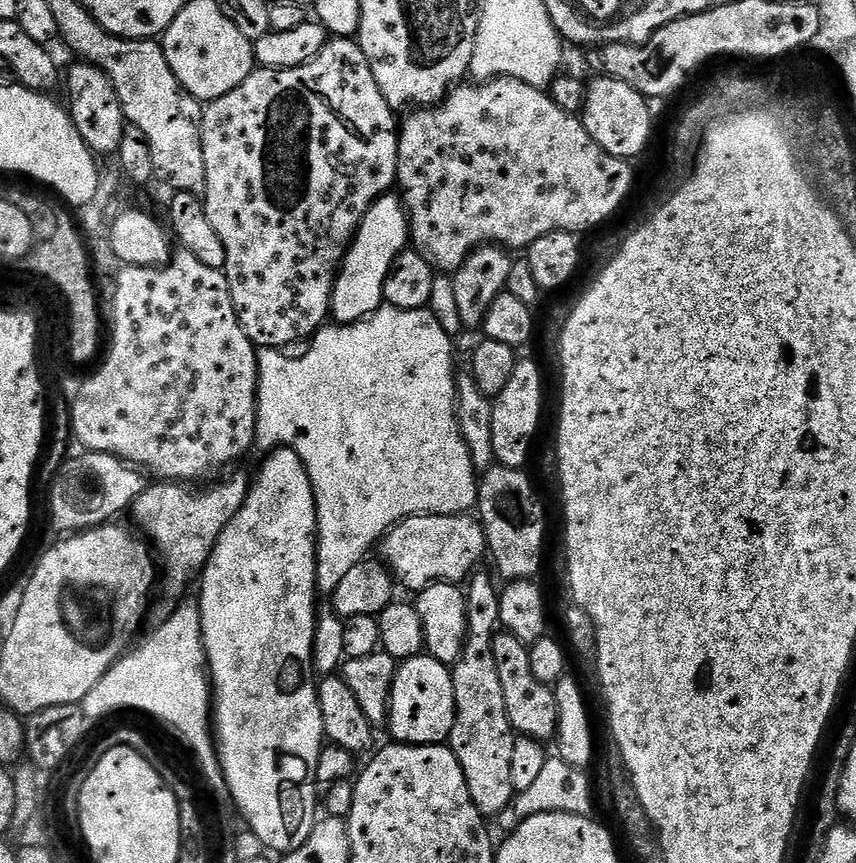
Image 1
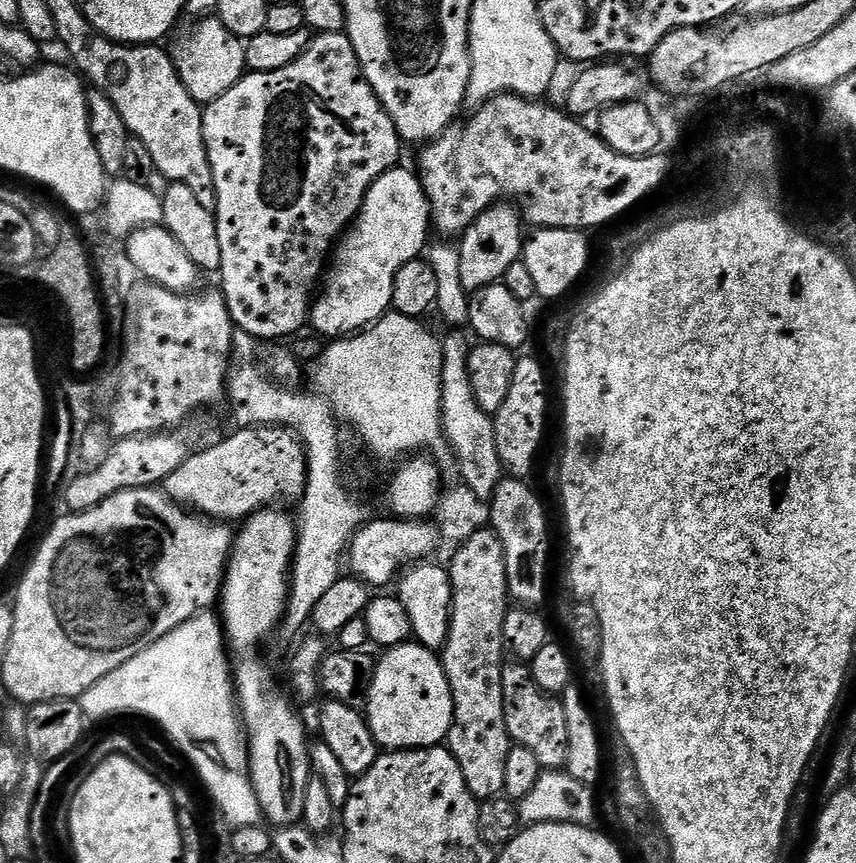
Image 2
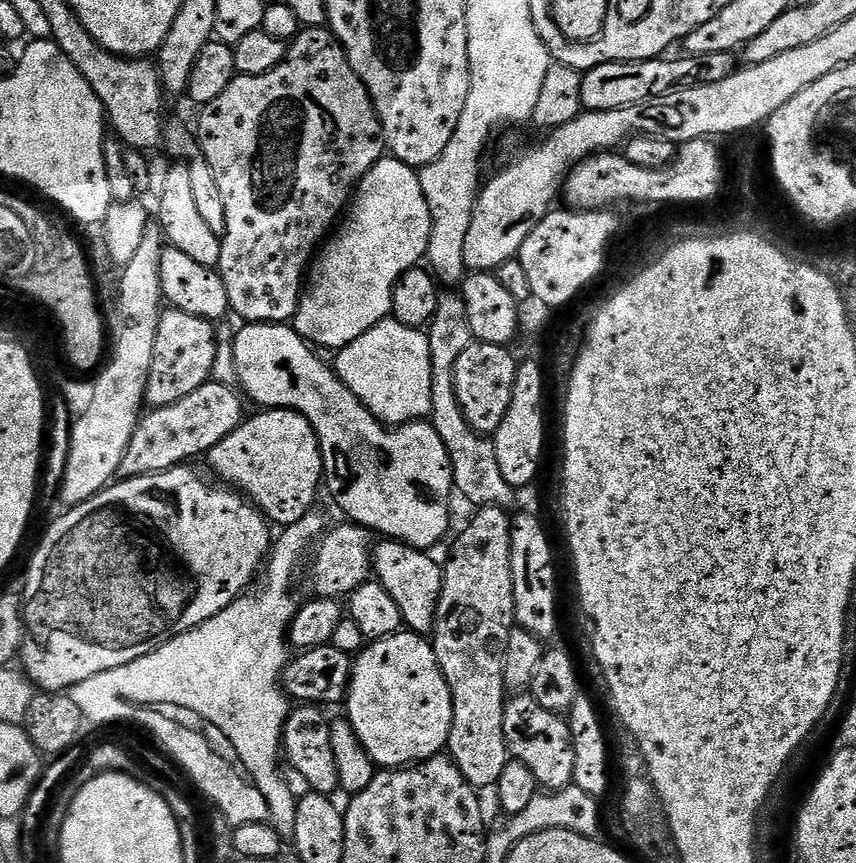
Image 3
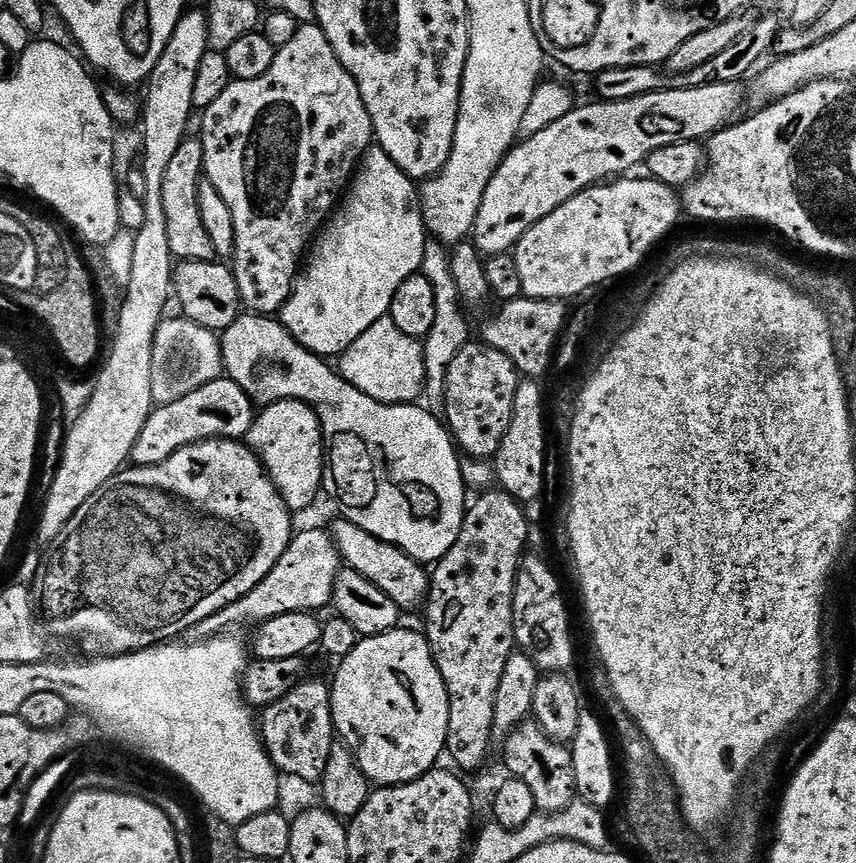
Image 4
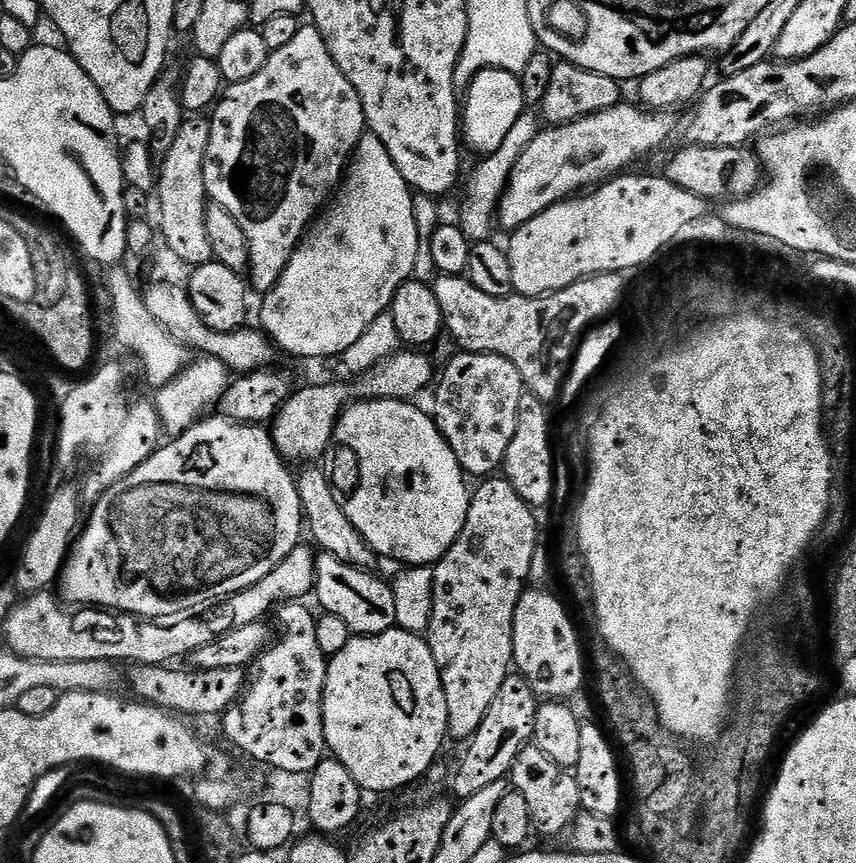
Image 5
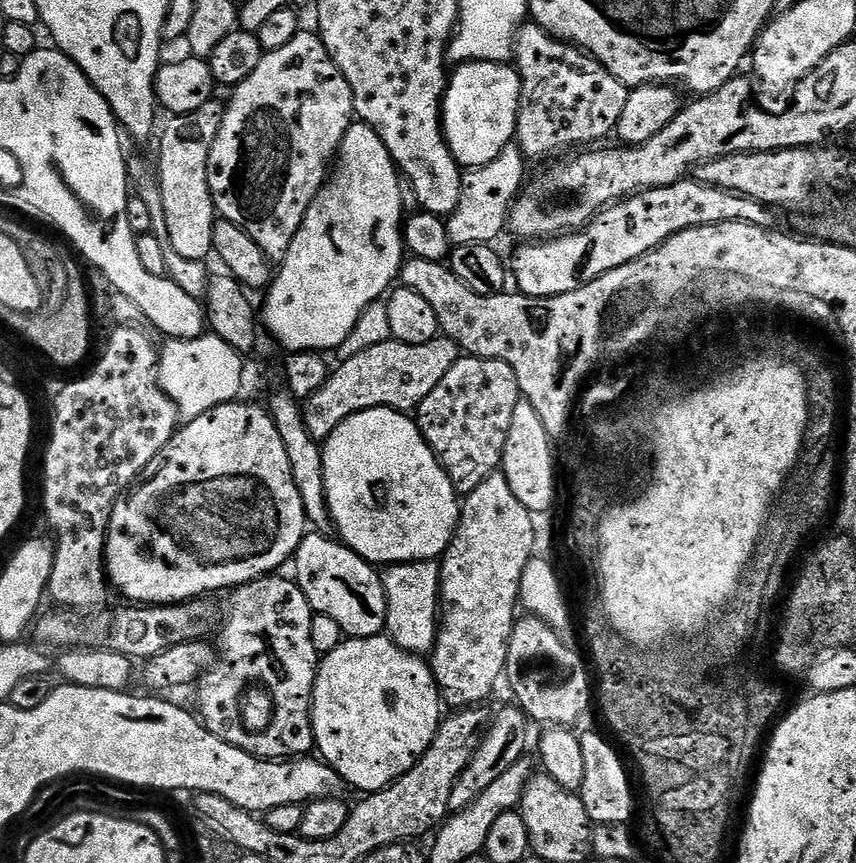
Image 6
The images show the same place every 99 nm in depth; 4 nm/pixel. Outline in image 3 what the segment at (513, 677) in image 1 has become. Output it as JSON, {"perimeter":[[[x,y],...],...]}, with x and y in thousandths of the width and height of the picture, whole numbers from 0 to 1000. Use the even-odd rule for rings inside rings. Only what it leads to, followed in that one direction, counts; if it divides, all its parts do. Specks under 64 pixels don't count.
{"perimeter":[[[603,804],[589,817],[589,854],[597,879],[619,888],[636,915],[662,913],[671,902],[668,844],[653,825],[638,823],[619,804]]]}

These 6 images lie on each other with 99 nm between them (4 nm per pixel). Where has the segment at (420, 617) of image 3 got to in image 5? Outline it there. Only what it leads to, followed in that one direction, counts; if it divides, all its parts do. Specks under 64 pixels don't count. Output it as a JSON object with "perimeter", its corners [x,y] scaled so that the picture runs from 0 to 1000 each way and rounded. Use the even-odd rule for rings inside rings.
{"perimeter":[[[355,540],[349,543],[348,550],[345,553],[346,567],[348,568],[348,577],[353,590],[353,603],[357,608],[357,616],[364,620],[363,629],[368,632],[374,640],[384,640],[390,647],[395,647],[405,654],[414,654],[418,658],[426,660],[433,659],[435,652],[442,649],[435,634],[430,632],[423,623],[423,619],[418,619],[418,614],[414,610],[414,605],[409,605],[409,600],[404,600],[402,587],[396,578],[390,574],[390,561],[386,555],[382,546],[369,542],[374,540]]]}

